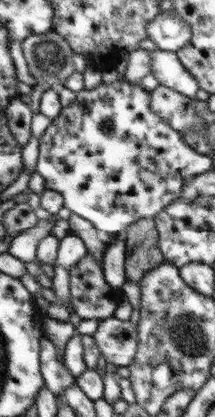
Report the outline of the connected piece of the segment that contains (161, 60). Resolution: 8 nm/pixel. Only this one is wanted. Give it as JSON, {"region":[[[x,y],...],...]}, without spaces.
{"region":[[[152,51],[152,73],[160,85],[178,91],[186,97],[195,98],[199,82],[183,66],[182,61],[173,51]]]}

